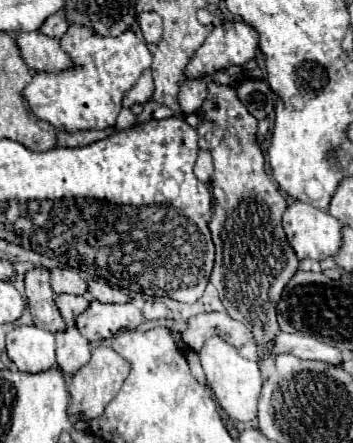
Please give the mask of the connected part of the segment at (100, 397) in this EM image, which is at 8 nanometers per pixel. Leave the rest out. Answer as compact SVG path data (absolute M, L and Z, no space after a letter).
M106 345L96 347L96 349L92 351L92 359L74 373L74 377L72 377L70 385L68 385L68 389L70 389L70 409L68 409L68 413L70 413L72 423L78 421L80 415L82 415L84 419L100 417L102 411L106 409L106 405L108 405L108 403L114 399L114 395L120 391L120 387L122 387L128 371L130 371L128 361L122 359L112 347L106 347Z

